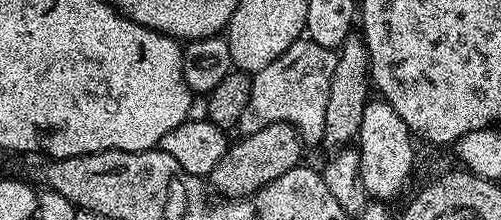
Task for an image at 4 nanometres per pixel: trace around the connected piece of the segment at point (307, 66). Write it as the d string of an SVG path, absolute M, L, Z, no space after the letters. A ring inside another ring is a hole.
M302 39L291 43L291 47L287 47L287 51L283 51L283 55L279 55L279 59L275 59L275 63L267 63L267 67L252 74L251 99L247 99L247 107L241 116L240 132L248 135L271 123L287 123L296 129L306 146L313 144L316 146L320 143L327 123L327 97L331 91L334 60L334 50L319 47L319 43L314 41Z

